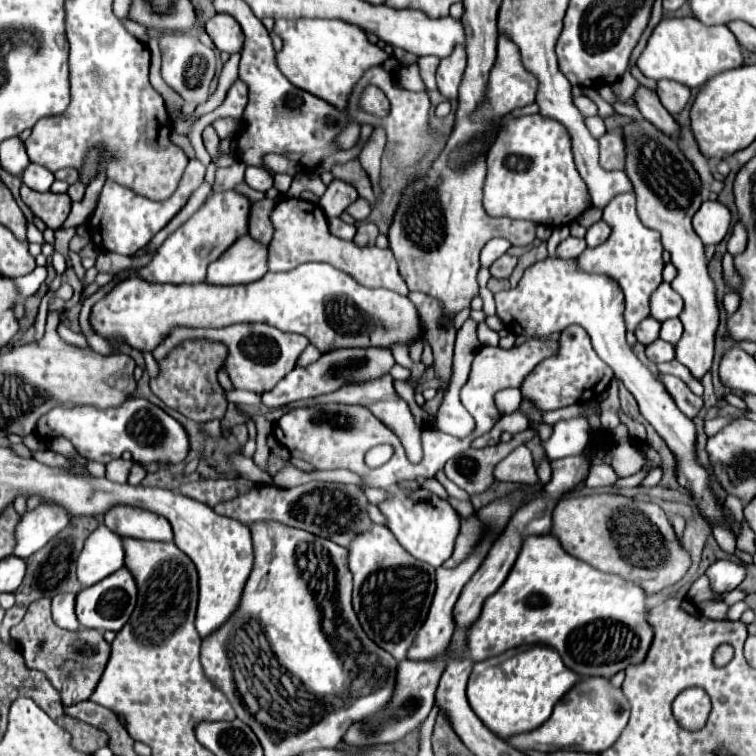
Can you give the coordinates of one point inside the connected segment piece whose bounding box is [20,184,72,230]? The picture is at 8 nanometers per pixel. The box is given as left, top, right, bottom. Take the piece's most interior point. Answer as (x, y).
(52, 209)

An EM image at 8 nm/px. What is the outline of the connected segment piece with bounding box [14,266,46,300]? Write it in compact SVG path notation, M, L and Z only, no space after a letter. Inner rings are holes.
M36 266L30 274L16 278L14 282L16 282L18 296L20 296L22 300L34 296L34 294L38 292L38 288L40 288L40 284L42 284L44 280L46 280L46 268L44 268L44 266Z

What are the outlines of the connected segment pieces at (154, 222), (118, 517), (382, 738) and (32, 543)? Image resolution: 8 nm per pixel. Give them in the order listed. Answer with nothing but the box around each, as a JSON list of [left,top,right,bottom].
[[86,158,206,256],[104,506,172,540],[344,650,450,746],[12,504,70,558]]

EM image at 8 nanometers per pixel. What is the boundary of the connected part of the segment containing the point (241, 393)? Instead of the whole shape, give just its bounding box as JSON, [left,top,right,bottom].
[224,390,260,404]

